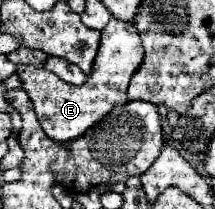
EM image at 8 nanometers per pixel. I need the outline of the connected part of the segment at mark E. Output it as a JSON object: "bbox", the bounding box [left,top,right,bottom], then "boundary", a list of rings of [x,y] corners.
{"bbox":[16,17,144,143],"boundary":[[[112,17],[110,23],[102,29],[102,39],[94,61],[94,69],[88,75],[88,81],[84,85],[74,87],[62,81],[58,75],[46,69],[34,69],[30,65],[18,65],[16,75],[20,77],[22,89],[28,93],[34,105],[36,117],[44,133],[50,135],[50,139],[64,143],[80,137],[86,129],[98,123],[114,105],[128,103],[126,89],[138,65],[142,65],[142,57],[144,57],[144,49],[142,49],[138,31],[134,29],[134,23],[124,23]]]}

